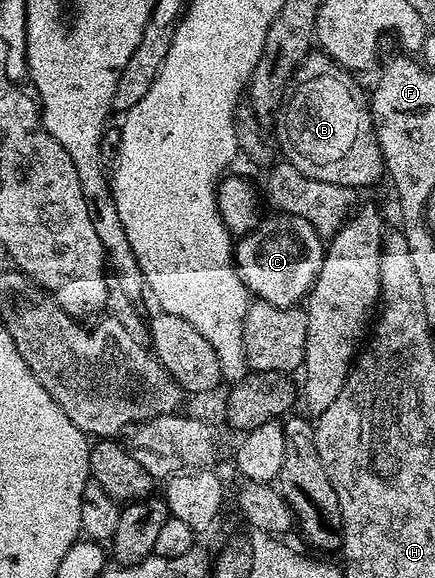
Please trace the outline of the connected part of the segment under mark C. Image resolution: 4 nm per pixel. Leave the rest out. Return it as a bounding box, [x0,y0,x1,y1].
[233,213,325,307]

